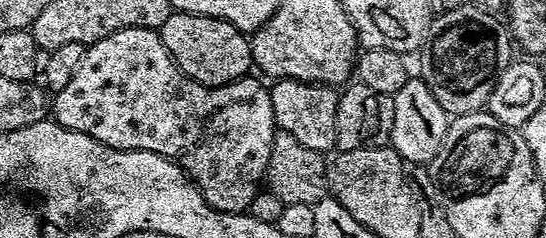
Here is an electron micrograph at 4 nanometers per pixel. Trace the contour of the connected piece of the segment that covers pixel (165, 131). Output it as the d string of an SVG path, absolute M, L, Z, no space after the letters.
M132 27L131 29L119 29L119 33L111 33L111 37L103 37L103 41L95 41L88 44L85 49L83 61L79 61L79 69L75 69L75 77L67 81L67 86L59 89L51 99L51 115L60 127L71 129L75 133L87 133L95 141L107 145L111 149L120 151L150 151L156 155L162 155L164 159L170 159L177 164L192 182L196 183L198 191L207 201L209 207L214 207L217 211L232 211L234 213L248 212L252 197L262 186L267 161L271 157L271 145L275 141L278 133L275 113L271 109L271 97L269 87L261 84L260 78L246 77L236 79L233 83L224 83L222 87L204 87L201 83L196 83L194 79L188 79L177 67L177 62L167 53L167 45L163 45L160 34L146 27Z

